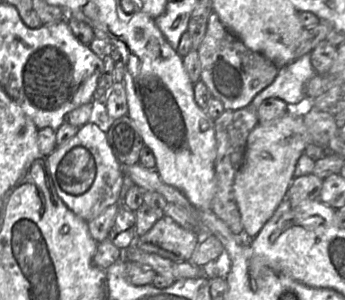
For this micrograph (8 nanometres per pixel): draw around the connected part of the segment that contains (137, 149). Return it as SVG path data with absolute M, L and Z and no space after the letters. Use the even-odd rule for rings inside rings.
M123 116L115 119L106 132L106 138L121 165L139 163L141 151L145 145L131 118Z

